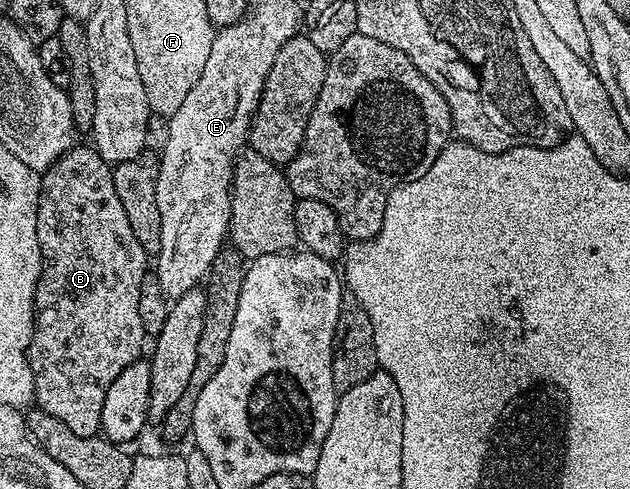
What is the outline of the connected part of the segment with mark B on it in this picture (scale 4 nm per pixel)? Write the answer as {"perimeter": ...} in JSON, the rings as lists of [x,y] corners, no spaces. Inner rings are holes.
{"perimeter":[[[74,146],[66,154],[62,154],[40,176],[40,198],[38,204],[38,240],[40,244],[40,280],[36,287],[36,306],[34,309],[34,329],[32,342],[28,347],[28,361],[34,374],[34,401],[35,407],[42,409],[46,414],[59,418],[78,438],[90,438],[101,435],[102,402],[106,402],[106,390],[110,390],[110,382],[126,370],[136,360],[141,359],[146,341],[146,333],[142,326],[142,317],[138,315],[138,290],[142,286],[142,278],[149,271],[149,253],[138,246],[138,238],[134,238],[134,230],[130,230],[130,222],[126,219],[126,210],[122,210],[122,201],[118,199],[118,190],[114,190],[112,177],[113,165],[107,164],[95,147],[80,148]]]}

